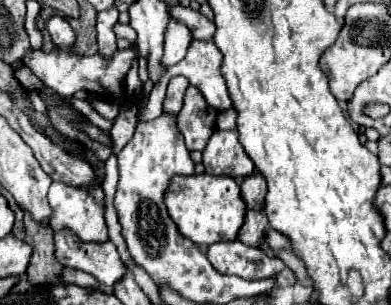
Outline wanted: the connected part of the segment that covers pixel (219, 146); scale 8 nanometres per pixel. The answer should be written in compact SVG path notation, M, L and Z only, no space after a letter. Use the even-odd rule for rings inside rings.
M216 130L208 146L202 152L202 163L206 174L228 174L234 178L246 178L254 172L254 162L246 154L238 140L238 130Z

